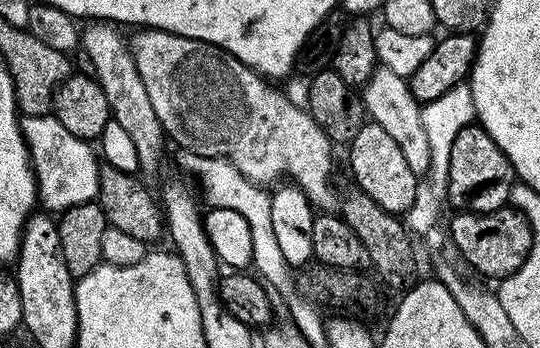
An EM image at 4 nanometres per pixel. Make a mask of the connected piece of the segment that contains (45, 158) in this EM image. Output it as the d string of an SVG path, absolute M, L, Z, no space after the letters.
M54 114L26 116L22 120L21 126L23 140L27 142L27 152L31 155L31 166L35 169L35 184L39 186L38 202L42 206L44 203L48 207L44 207L48 212L62 213L73 205L98 200L101 163L97 158L96 148L88 140L73 137L73 133L69 133L69 129L65 129L65 125L61 125L61 121L57 121Z

